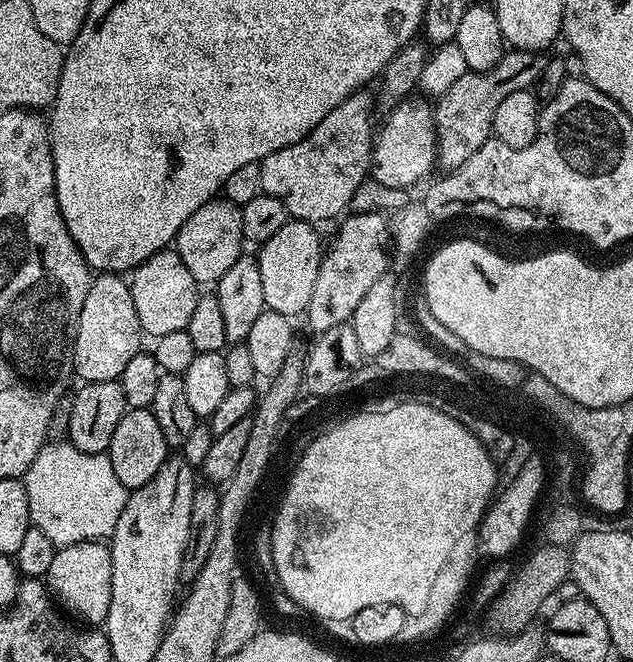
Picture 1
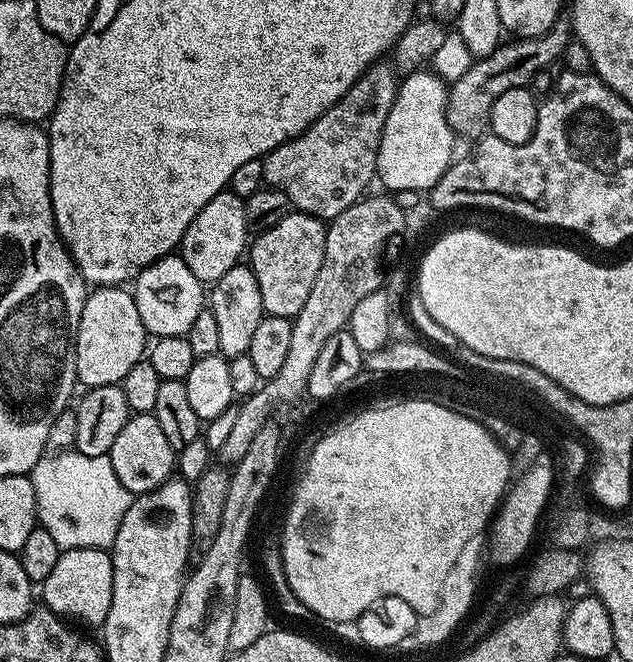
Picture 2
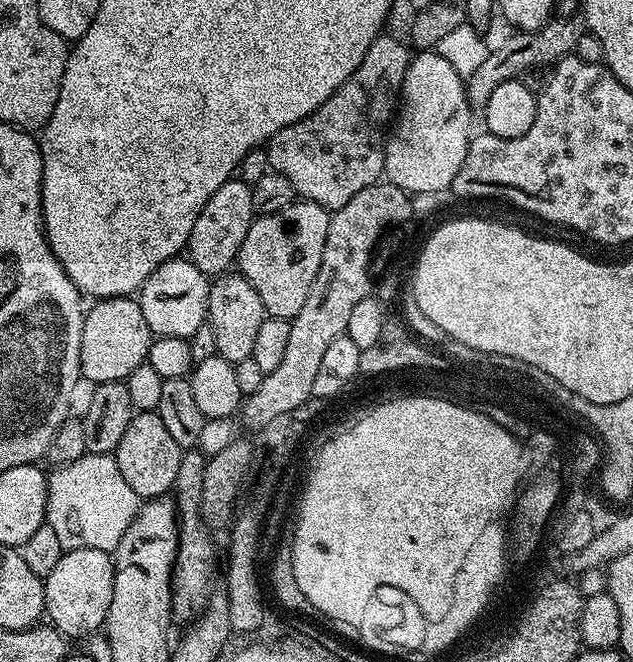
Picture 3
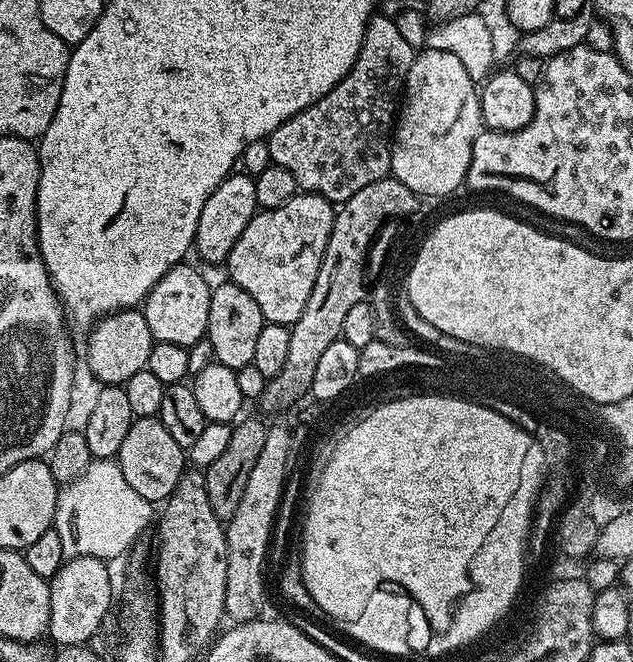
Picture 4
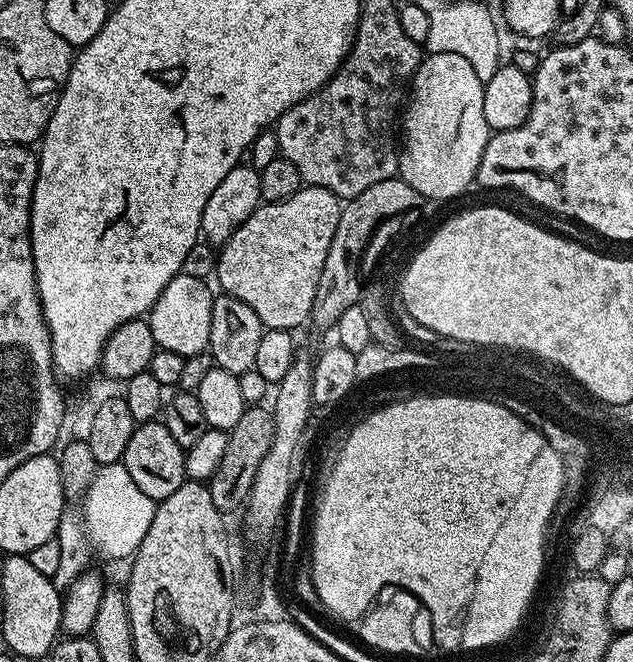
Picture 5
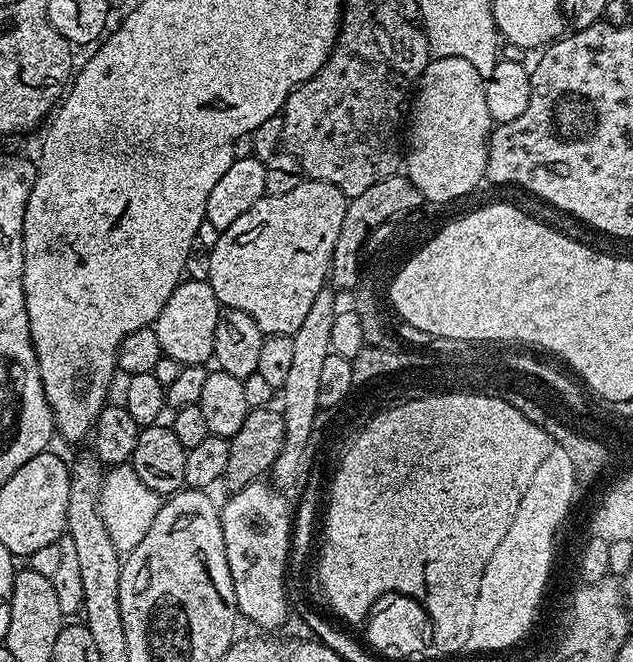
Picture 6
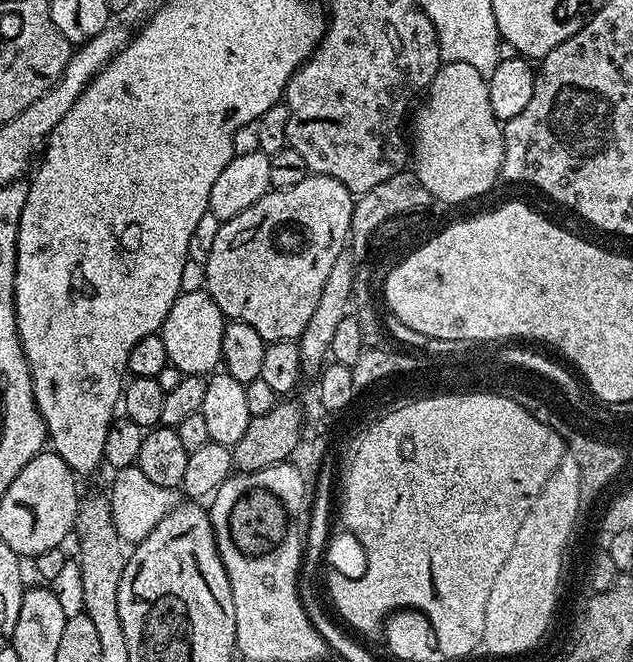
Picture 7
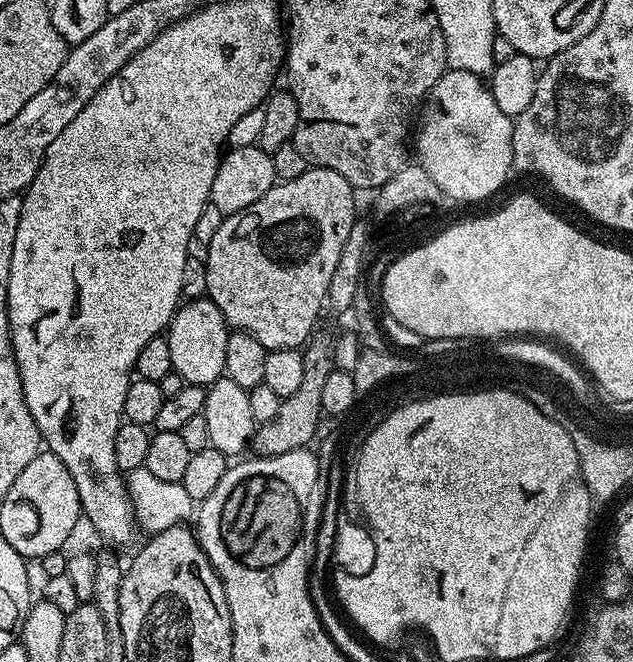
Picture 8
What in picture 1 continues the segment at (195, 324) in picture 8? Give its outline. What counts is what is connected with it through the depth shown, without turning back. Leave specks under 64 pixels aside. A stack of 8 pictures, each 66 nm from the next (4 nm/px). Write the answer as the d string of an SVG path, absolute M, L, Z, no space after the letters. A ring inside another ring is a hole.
M176 251L159 252L133 268L130 273L130 287L134 310L138 310L138 322L147 335L149 332L149 337L174 334L187 329L190 314L194 314L198 299L198 285Z

